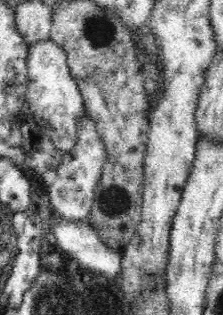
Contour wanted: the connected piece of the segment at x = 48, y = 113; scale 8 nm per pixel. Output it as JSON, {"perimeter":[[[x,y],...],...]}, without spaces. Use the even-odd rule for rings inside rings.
{"perimeter":[[[49,39],[47,42],[35,42],[35,44],[28,46],[28,54],[26,105],[31,107],[33,121],[39,124],[41,130],[45,132],[47,139],[54,143],[61,154],[68,153],[76,145],[79,122],[81,122],[83,114],[86,113],[86,107],[77,81],[71,75],[67,54],[57,46],[53,39]]]}

